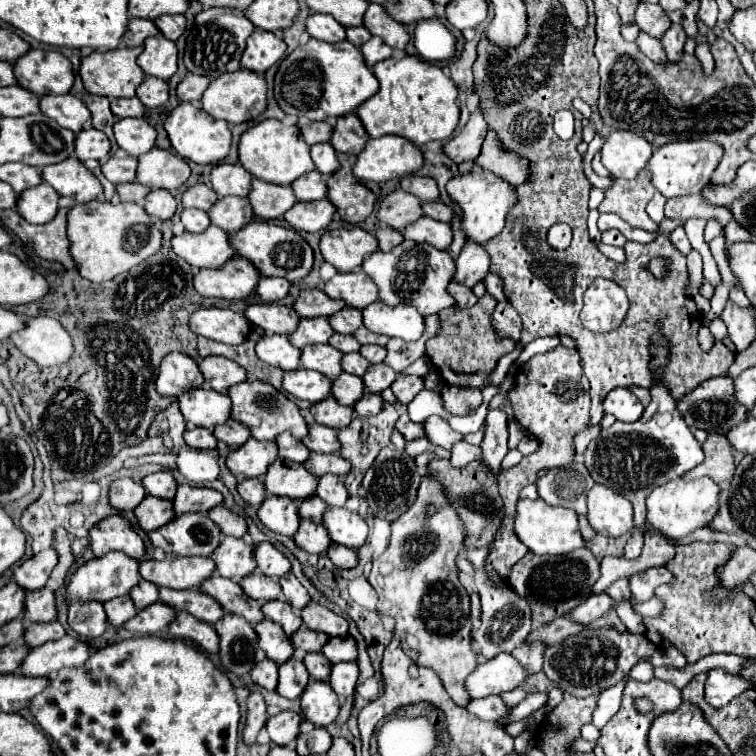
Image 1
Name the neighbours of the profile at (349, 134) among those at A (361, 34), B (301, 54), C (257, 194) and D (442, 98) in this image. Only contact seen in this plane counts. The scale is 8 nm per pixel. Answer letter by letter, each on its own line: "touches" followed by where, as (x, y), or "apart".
A: apart
B: touches (345, 114)
C: apart
D: touches (363, 125)

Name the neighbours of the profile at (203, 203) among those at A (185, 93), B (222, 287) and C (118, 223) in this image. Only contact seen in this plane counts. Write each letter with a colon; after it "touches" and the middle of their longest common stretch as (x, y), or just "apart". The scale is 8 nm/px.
A: apart
B: apart
C: apart

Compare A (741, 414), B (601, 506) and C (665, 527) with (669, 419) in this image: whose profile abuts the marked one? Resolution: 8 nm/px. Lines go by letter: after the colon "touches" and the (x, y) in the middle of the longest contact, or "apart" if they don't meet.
A: touches (683, 417)
B: touches (615, 491)
C: touches (651, 492)

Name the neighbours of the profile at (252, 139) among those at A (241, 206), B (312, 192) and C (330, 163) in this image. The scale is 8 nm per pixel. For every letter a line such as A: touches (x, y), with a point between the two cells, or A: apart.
A: apart
B: touches (302, 175)
C: touches (311, 158)

